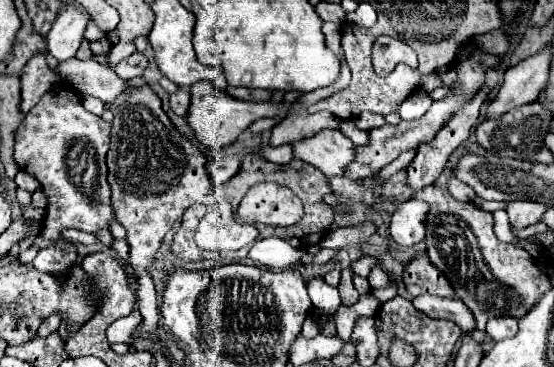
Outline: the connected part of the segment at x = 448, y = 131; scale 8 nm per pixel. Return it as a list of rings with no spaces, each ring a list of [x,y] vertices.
[[[484,87],[470,103],[466,103],[466,105],[436,133],[436,137],[434,137],[430,143],[420,145],[420,149],[418,149],[416,157],[414,157],[414,161],[412,161],[410,167],[408,167],[408,185],[410,185],[410,187],[422,189],[422,187],[426,187],[426,185],[432,185],[432,183],[440,177],[440,173],[442,173],[442,169],[444,169],[444,165],[446,165],[450,153],[452,153],[458,145],[462,145],[462,141],[466,141],[466,139],[470,137],[470,129],[478,123],[478,111],[480,111],[482,103],[486,101],[488,91],[490,91],[490,89]]]

